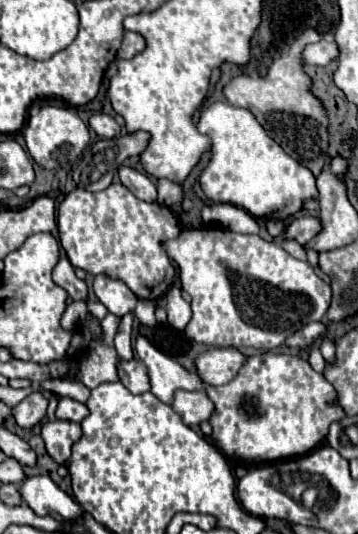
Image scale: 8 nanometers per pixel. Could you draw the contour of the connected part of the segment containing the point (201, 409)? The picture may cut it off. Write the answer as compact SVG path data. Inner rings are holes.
M176 391L172 407L186 425L202 423L210 419L214 411L214 403L208 399L206 391Z

